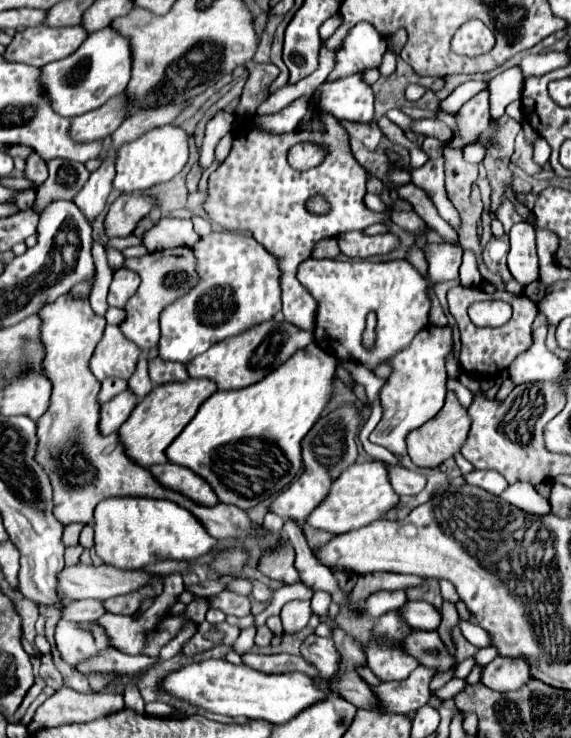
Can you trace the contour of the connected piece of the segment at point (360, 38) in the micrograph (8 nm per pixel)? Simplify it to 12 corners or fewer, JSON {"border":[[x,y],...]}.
{"border":[[368,22],[350,28],[326,82],[370,68],[384,38]]}

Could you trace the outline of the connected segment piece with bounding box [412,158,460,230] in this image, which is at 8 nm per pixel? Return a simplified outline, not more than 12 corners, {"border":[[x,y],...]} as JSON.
{"border":[[444,158],[428,160],[412,172],[438,208],[438,214],[460,230],[460,214],[446,196]]}

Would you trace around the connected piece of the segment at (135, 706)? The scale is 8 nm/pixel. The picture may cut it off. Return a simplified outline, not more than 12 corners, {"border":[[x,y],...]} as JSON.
{"border":[[134,684],[125,688],[125,705],[145,714],[145,703]]}

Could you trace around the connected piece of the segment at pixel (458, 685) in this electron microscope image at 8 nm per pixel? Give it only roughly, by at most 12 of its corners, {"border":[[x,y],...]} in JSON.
{"border":[[453,678],[434,694],[448,700],[461,692],[465,679]]}

